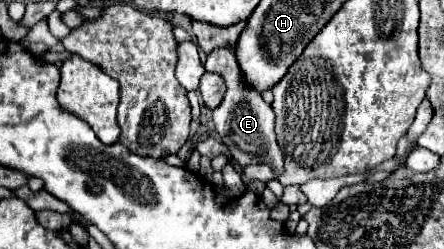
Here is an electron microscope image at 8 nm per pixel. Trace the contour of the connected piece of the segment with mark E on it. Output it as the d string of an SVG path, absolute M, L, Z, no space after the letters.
M235 43L227 47L217 47L207 55L205 69L219 73L225 83L227 91L217 109L213 109L213 123L217 133L221 135L223 143L229 147L233 159L239 165L253 165L253 163L269 163L277 169L277 173L283 173L283 155L275 141L275 115L269 103L263 101L261 93L255 91L255 87L243 83L243 73L239 71L239 61L235 59Z

